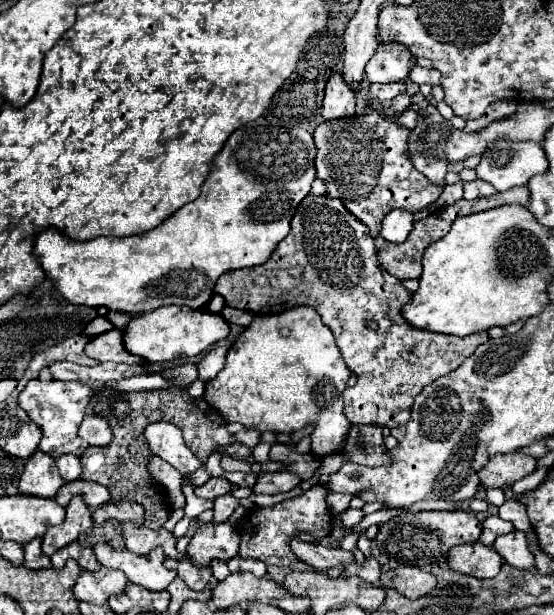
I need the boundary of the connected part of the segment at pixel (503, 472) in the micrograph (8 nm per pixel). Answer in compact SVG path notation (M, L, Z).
M523 452L513 454L495 454L489 464L479 470L479 480L485 488L507 488L513 482L525 478L535 470L537 460L525 456Z

